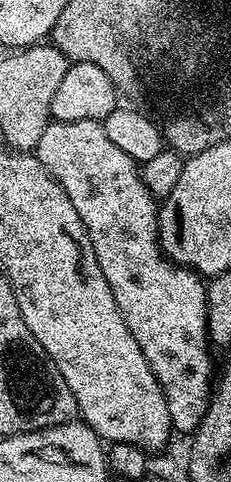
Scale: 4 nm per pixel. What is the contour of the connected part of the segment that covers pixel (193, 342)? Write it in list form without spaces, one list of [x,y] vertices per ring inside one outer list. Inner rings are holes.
[[[94,119],[90,121],[49,122],[48,128],[42,133],[42,137],[38,137],[38,145],[34,149],[34,154],[39,163],[52,174],[54,181],[58,181],[58,185],[62,185],[66,197],[70,197],[70,205],[74,205],[74,209],[78,209],[78,217],[90,237],[92,248],[98,257],[98,265],[106,277],[106,285],[110,285],[110,293],[114,293],[114,301],[118,305],[118,309],[122,313],[122,317],[126,321],[126,325],[130,329],[134,341],[138,341],[138,349],[142,349],[142,357],[146,357],[146,361],[150,365],[154,377],[161,387],[163,387],[165,395],[168,396],[168,412],[170,413],[170,417],[174,421],[185,419],[189,423],[189,428],[195,429],[200,424],[201,417],[208,412],[208,402],[214,392],[214,367],[212,371],[211,355],[213,352],[210,350],[208,341],[208,289],[205,280],[197,275],[191,267],[182,267],[178,263],[173,263],[160,250],[158,199],[157,196],[150,193],[150,189],[144,184],[141,168],[130,157],[126,157],[126,153],[122,153],[122,149],[118,149],[118,145],[114,145],[114,141],[110,141],[110,137],[106,137],[106,129],[103,122]]]

